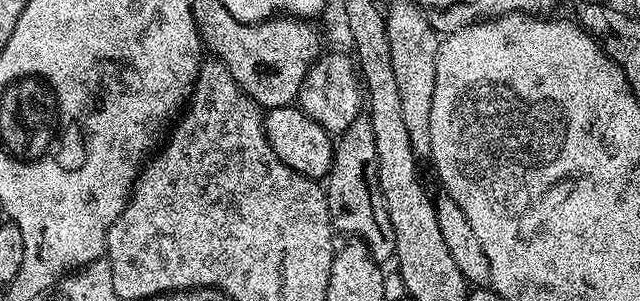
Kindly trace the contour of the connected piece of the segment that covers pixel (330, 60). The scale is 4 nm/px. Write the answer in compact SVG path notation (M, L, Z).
M334 52L331 56L325 56L310 68L298 91L296 104L304 114L308 114L308 118L312 118L312 122L324 126L326 132L341 134L352 126L352 122L356 122L358 116L363 115L364 85L353 55Z

